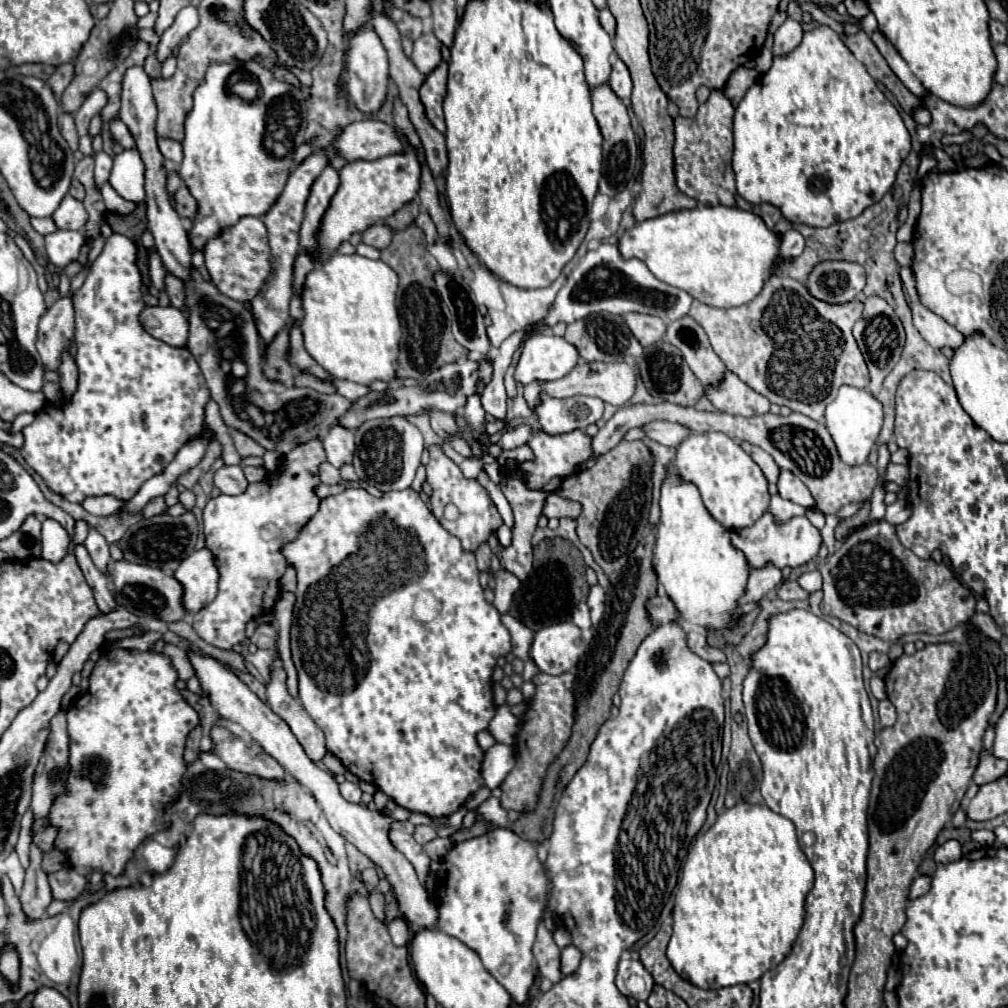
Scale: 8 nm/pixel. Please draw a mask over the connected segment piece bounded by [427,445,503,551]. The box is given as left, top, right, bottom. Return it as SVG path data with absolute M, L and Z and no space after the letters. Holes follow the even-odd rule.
M439 445L431 447L429 449L431 453L431 459L427 463L427 483L431 485L433 489L433 495L431 495L431 507L433 507L433 515L441 521L441 525L455 537L461 539L461 545L463 549L467 551L475 551L479 547L479 543L487 541L489 533L495 531L503 521L497 513L497 507L495 503L489 499L487 491L473 479L465 479L461 469L443 453L443 449ZM447 503L453 503L457 505L459 509L459 517L455 521L447 521L443 517L443 511L445 511L445 505Z

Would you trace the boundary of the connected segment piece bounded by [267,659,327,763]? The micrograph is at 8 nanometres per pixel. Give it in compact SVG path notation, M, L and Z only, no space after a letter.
M275 659L273 663L273 679L267 685L267 703L281 719L287 721L293 735L297 737L303 751L307 753L307 757L315 763L321 761L323 755L327 753L323 731L307 715L303 705L287 693L285 673L283 673L283 667L279 665L279 659Z

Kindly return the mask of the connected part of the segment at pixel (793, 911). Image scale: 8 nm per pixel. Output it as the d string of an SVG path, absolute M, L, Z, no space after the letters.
M737 803L735 807L727 809L723 815L717 817L715 825L697 837L693 849L687 855L687 861L683 865L683 873L680 874L678 883L674 889L675 907L673 907L673 935L667 947L667 959L671 961L673 969L677 971L679 977L683 977L685 981L693 983L695 987L701 989L721 989L721 987L731 987L731 985L739 985L739 983L751 983L755 979L759 979L765 971L773 969L775 965L779 965L779 961L785 959L785 955L791 951L793 941L797 939L797 933L803 925L803 915L805 915L805 897L811 891L813 885L813 869L805 857L805 853L799 847L797 835L795 835L795 825L779 815L773 813L767 805L751 805L751 803Z

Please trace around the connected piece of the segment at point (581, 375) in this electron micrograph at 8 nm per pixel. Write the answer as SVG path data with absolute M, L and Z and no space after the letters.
M577 363L577 367L563 379L559 381L535 381L535 385L525 385L525 399L527 399L527 405L535 405L539 403L539 393L541 391L547 391L551 393L553 397L573 397L573 395L593 395L593 397L599 397L603 399L605 403L611 403L611 405L625 405L631 395L635 393L635 377L637 377L637 367L633 363L615 363L615 365L603 365L603 363Z

